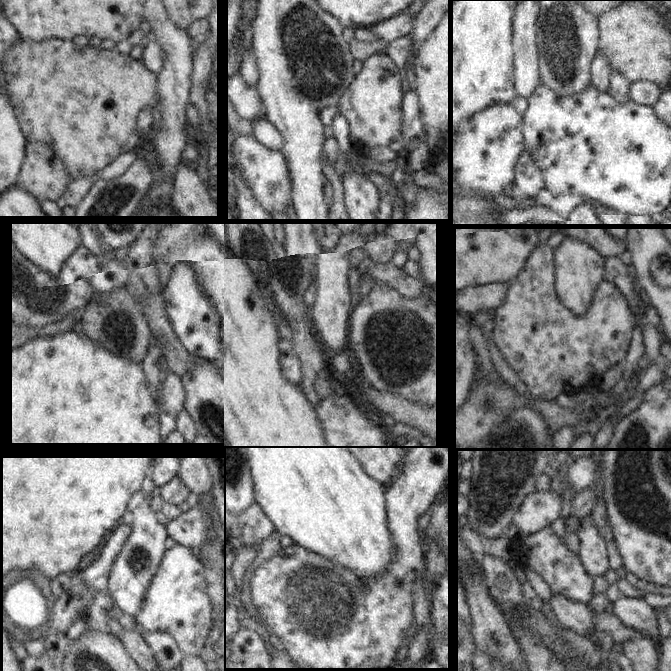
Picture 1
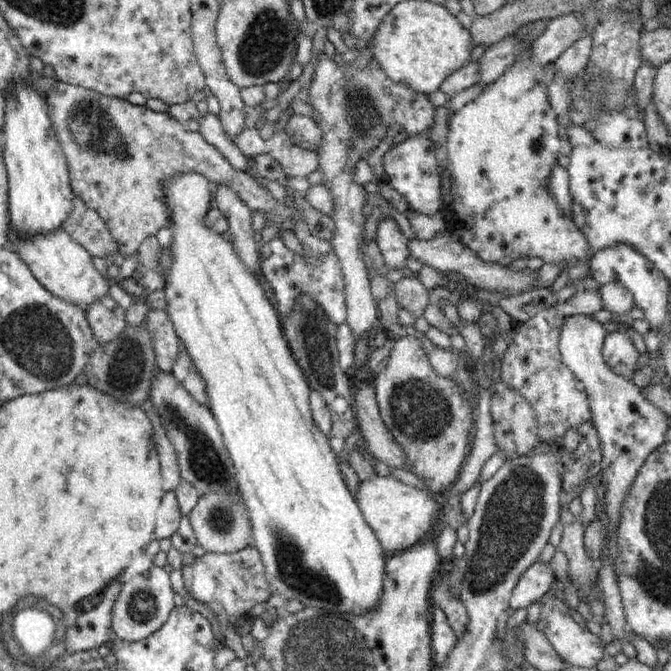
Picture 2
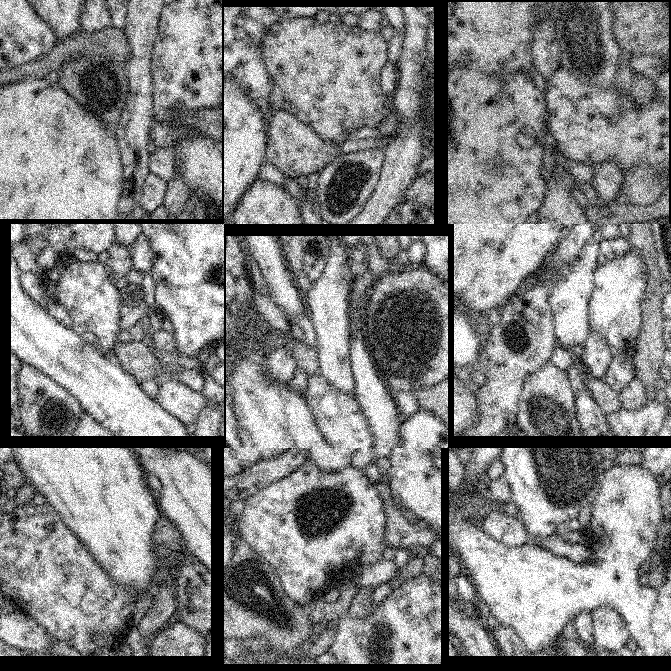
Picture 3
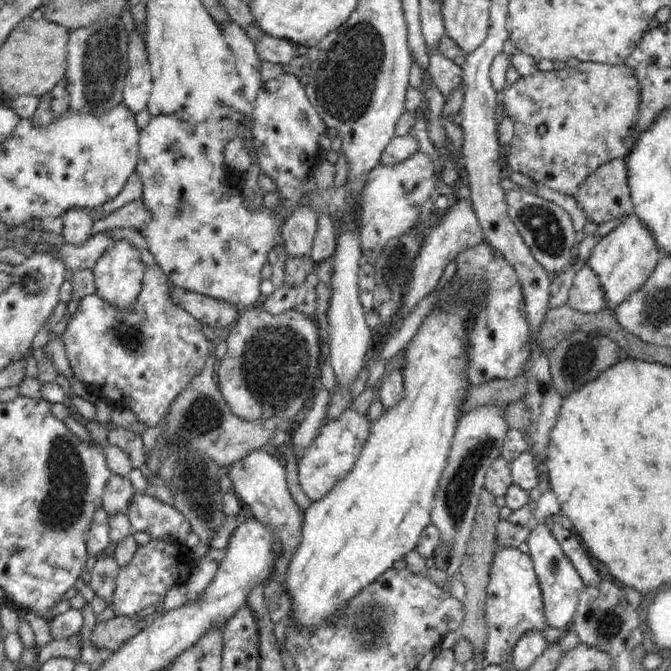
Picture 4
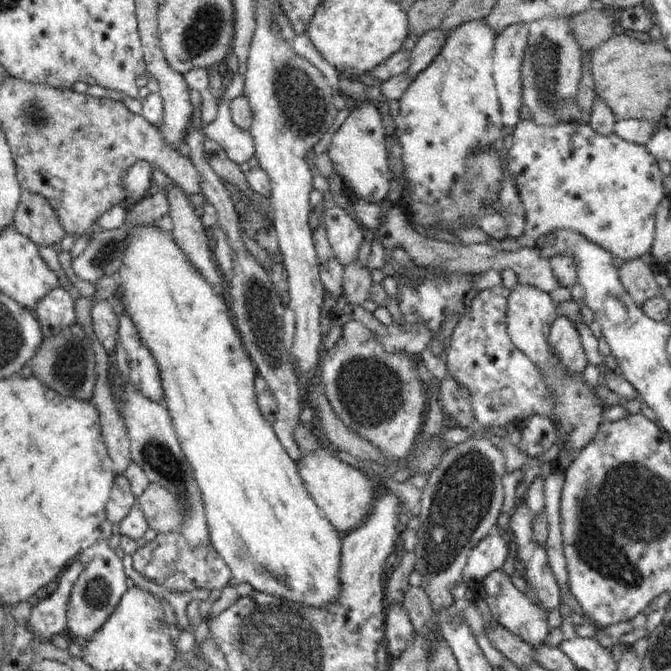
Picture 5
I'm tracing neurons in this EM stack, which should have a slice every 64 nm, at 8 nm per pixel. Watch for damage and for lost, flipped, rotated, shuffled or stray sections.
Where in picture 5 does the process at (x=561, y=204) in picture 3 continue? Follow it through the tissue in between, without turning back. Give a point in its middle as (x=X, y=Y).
(x=577, y=415)

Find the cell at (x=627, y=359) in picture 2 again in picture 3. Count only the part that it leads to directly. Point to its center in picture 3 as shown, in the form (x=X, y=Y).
(x=317, y=530)

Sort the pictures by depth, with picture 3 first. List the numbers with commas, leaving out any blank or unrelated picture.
3, 4, 1, 5, 2

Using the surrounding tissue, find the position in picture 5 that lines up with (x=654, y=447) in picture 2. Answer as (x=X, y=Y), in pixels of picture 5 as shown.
(x=604, y=425)

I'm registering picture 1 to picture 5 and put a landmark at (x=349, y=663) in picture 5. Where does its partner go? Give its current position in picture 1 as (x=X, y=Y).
(x=391, y=617)

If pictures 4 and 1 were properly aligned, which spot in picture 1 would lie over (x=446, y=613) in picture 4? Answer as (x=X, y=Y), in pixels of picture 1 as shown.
(x=243, y=590)

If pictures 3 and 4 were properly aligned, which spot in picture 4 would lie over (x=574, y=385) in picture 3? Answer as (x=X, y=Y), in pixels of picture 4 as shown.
(x=552, y=670)

